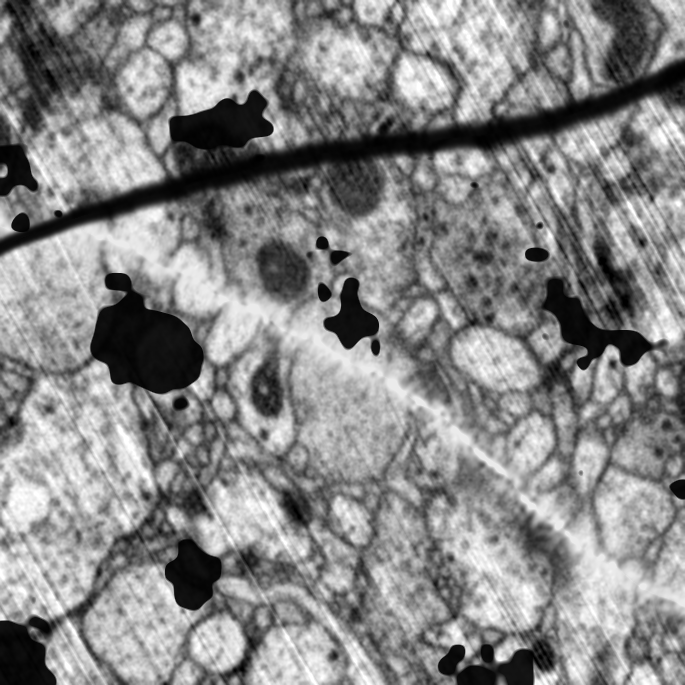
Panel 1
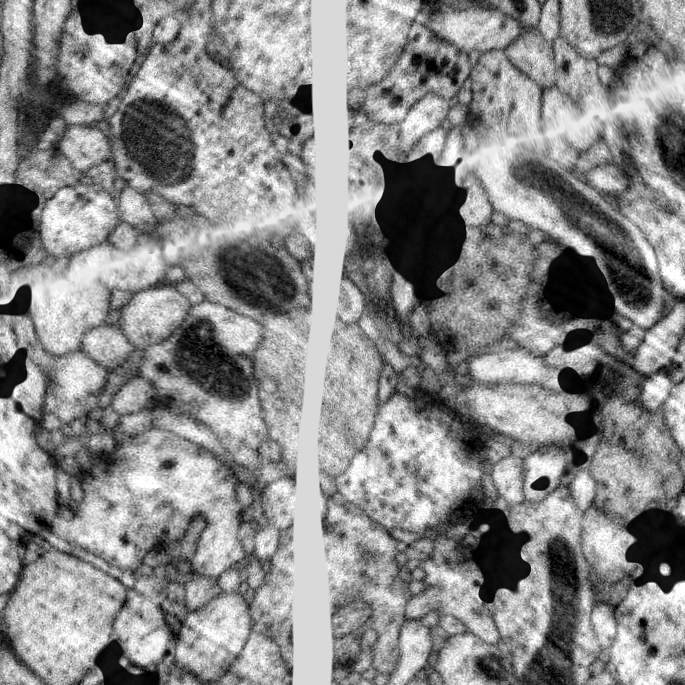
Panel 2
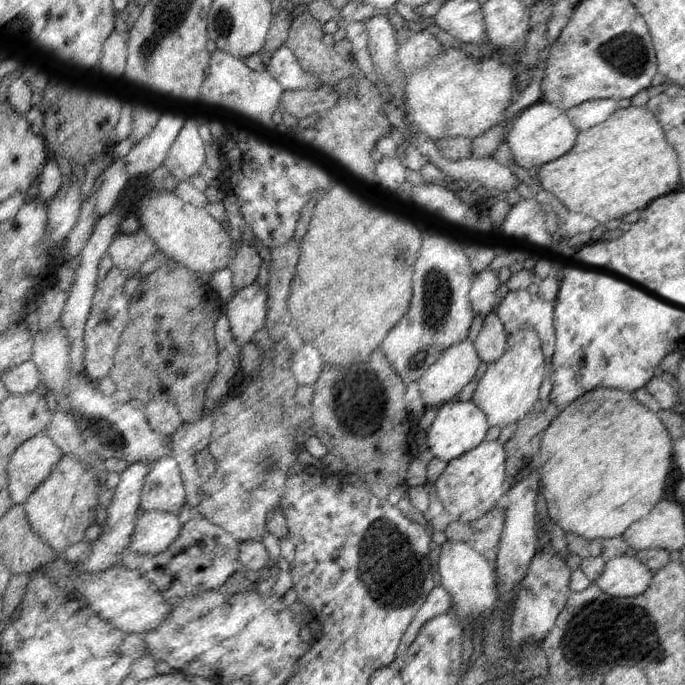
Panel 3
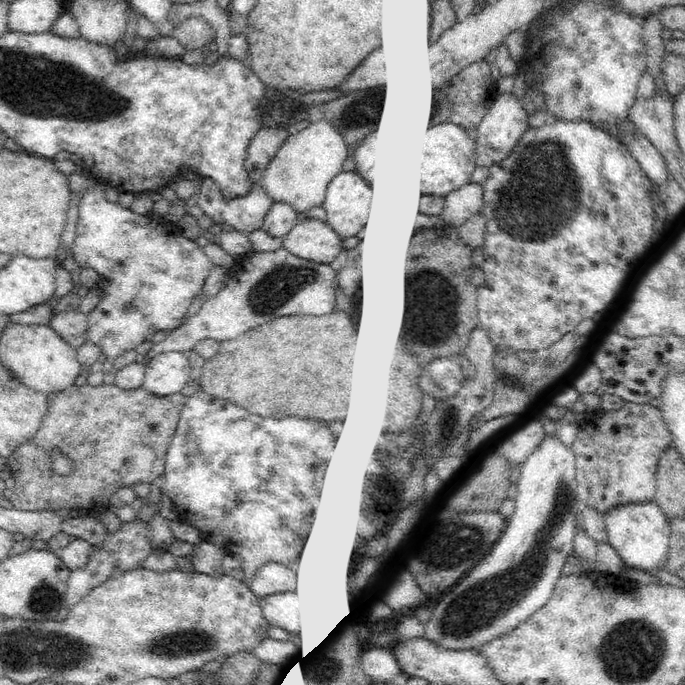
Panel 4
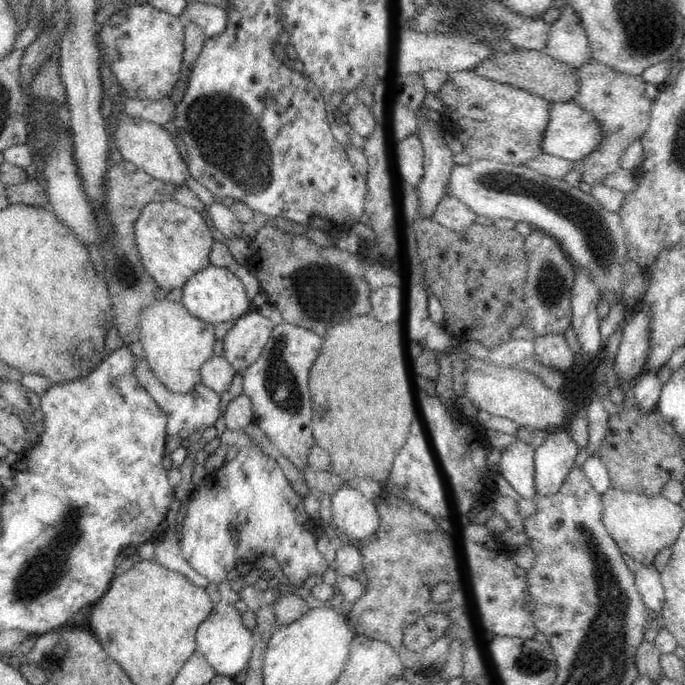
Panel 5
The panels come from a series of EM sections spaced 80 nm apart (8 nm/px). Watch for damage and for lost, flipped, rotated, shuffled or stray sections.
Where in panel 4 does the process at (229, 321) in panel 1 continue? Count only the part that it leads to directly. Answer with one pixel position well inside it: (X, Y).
(308, 239)

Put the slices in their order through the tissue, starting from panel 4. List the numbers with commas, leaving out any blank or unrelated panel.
4, 2, 5, 3, 1

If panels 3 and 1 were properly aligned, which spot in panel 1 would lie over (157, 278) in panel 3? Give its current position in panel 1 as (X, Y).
(520, 314)

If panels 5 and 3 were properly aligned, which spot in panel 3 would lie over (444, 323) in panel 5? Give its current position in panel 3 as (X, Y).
(220, 309)

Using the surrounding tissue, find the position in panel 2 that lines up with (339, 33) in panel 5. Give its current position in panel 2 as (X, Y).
(291, 31)

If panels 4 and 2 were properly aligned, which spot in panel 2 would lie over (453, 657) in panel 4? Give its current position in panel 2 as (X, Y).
(673, 320)

